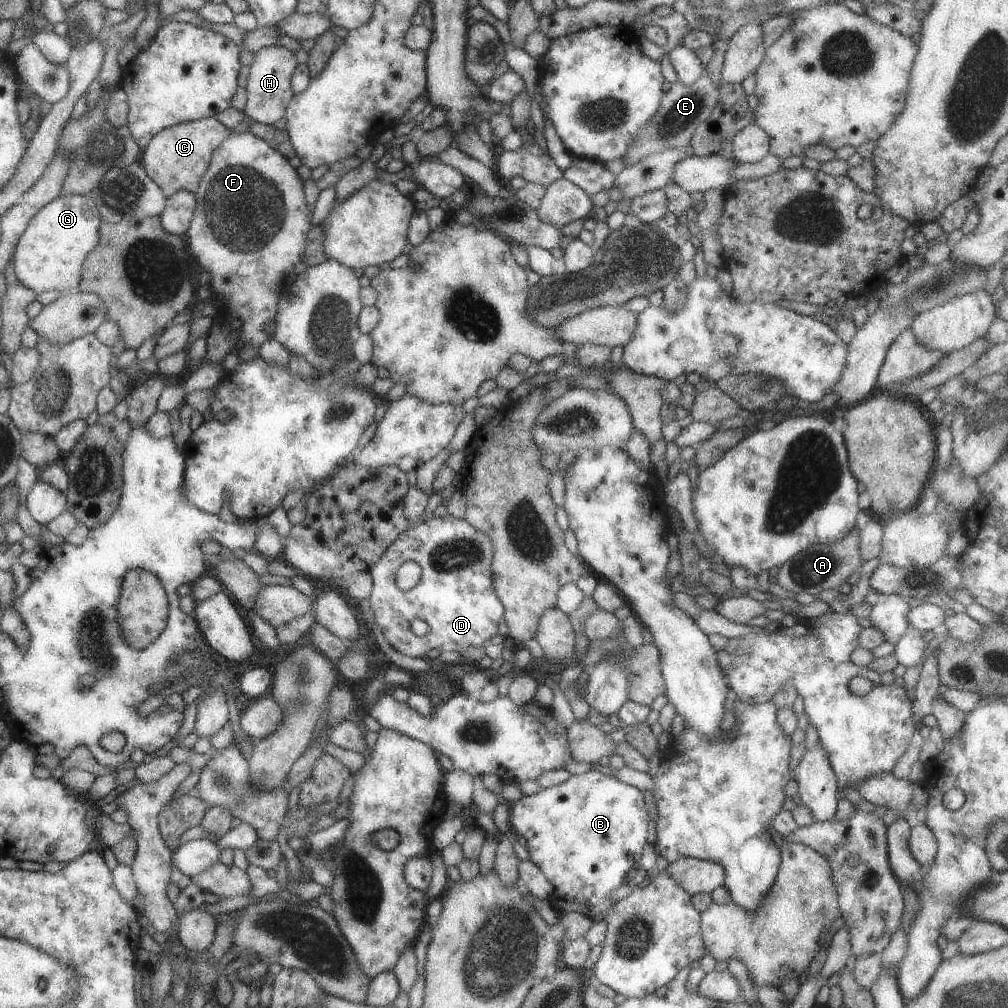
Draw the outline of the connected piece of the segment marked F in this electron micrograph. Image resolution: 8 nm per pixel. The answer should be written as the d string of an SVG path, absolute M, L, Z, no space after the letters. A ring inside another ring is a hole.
M230 131L230 136L214 150L210 166L208 166L208 170L206 170L204 176L202 176L202 180L200 180L200 184L196 189L195 211L186 234L188 235L188 250L192 253L200 266L211 275L210 286L212 292L214 292L214 295L223 296L223 308L225 309L223 316L234 316L234 318L242 320L242 328L240 328L240 332L236 332L236 334L238 334L238 338L236 338L236 343L238 343L237 347L235 347L236 350L246 344L250 345L252 348L260 348L264 342L273 338L273 335L265 330L265 326L269 322L276 320L278 307L280 306L280 296L282 296L282 292L284 292L282 286L284 286L284 283L288 282L290 276L293 275L294 267L298 262L302 262L302 256L304 256L304 252L306 252L306 250L304 250L304 248L306 248L306 234L308 234L310 228L314 227L310 220L310 210L308 210L308 206L306 206L306 198L303 193L303 180L300 179L296 169L290 164L289 160L274 148L270 147L268 142L257 138L254 134L251 134L250 131Z

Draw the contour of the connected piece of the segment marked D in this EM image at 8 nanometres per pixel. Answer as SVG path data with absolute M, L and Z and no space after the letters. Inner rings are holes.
M449 513L441 517L430 516L402 532L368 570L373 580L368 600L386 642L398 654L412 658L424 658L432 650L460 653L470 646L484 646L498 633L498 624L504 614L492 582L492 552L488 534L478 532L464 518ZM409 560L420 566L422 574L414 588L403 591L396 586L395 574ZM416 618L430 626L428 636L412 633L410 624Z

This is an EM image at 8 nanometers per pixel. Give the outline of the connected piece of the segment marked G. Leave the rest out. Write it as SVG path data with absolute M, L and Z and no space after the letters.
M89 194L60 195L45 204L29 220L16 244L14 272L20 284L37 295L48 290L60 293L75 290L81 280L84 260L100 240L100 224L100 213Z

